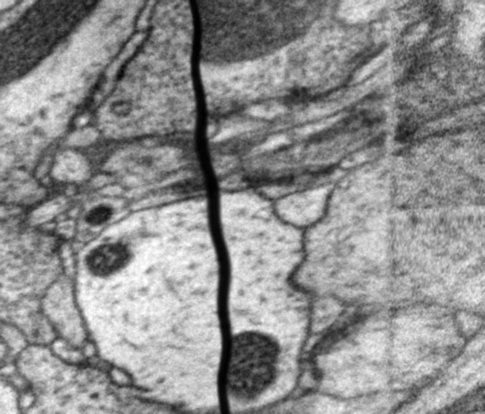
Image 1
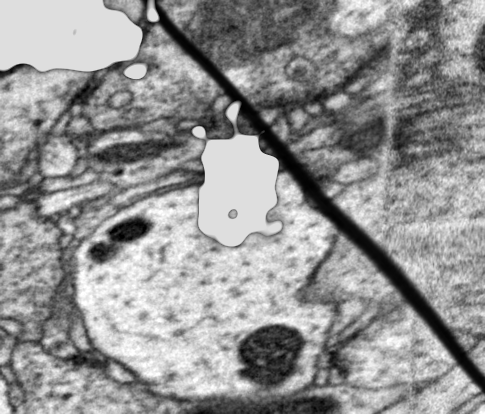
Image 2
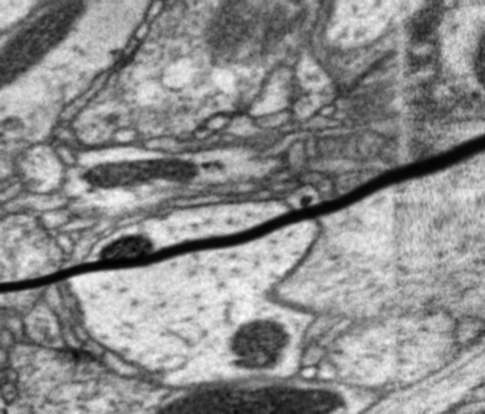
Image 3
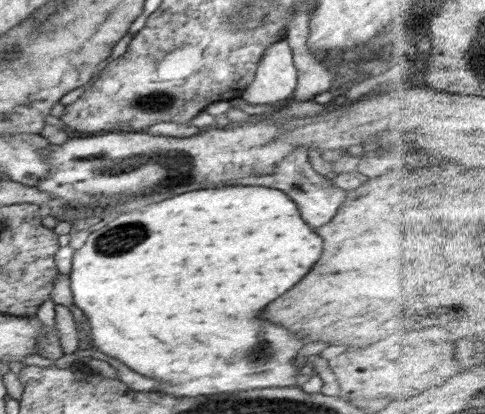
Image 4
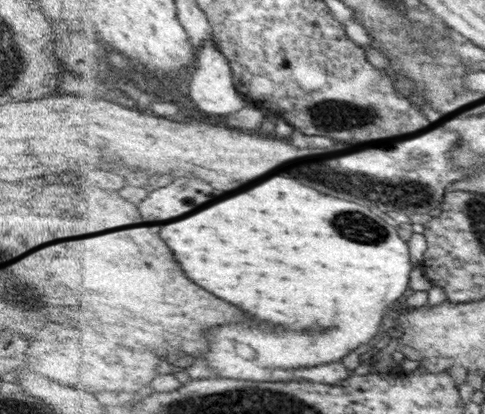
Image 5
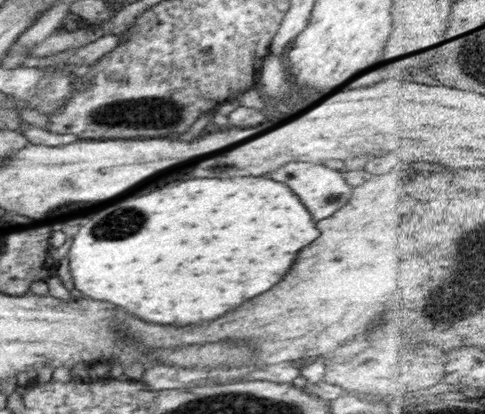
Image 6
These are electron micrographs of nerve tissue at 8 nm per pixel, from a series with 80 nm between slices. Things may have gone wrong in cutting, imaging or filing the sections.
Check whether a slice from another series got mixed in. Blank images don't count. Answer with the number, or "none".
none

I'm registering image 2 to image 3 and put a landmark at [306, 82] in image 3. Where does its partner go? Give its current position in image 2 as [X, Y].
[294, 78]

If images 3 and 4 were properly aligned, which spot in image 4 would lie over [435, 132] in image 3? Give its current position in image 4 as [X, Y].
[430, 113]

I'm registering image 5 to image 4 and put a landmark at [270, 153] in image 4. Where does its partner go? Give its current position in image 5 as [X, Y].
[218, 167]

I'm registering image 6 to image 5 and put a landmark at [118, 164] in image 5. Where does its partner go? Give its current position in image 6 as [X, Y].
[366, 144]

